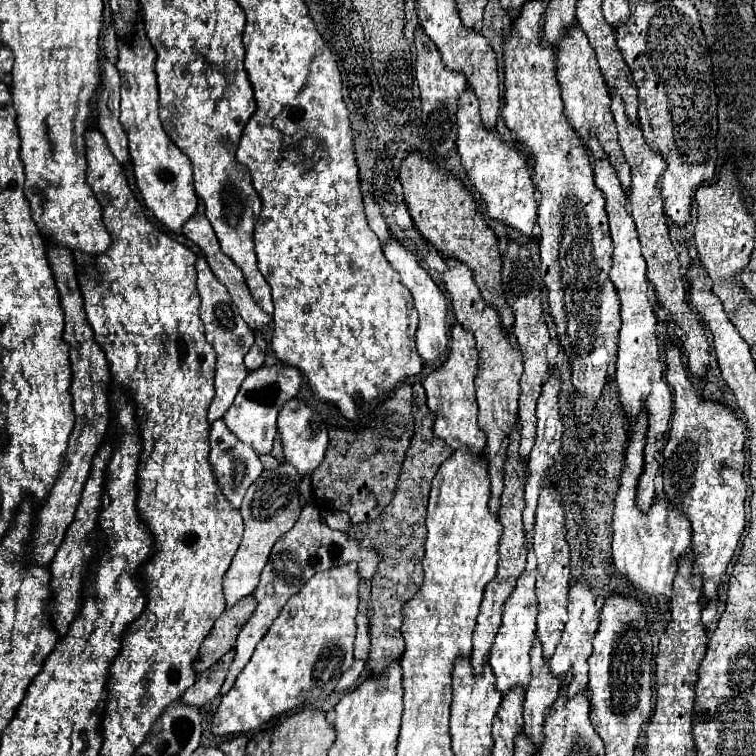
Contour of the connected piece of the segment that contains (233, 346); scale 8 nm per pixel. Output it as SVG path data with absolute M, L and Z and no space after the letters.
M203 255L197 257L195 271L197 271L197 289L199 289L199 297L201 297L199 315L201 315L201 321L205 323L205 337L213 345L213 349L217 353L217 367L215 367L215 391L217 393L215 393L215 399L213 399L213 403L209 407L209 415L207 415L209 423L213 423L215 419L221 419L227 413L227 409L231 407L231 403L233 403L233 399L235 399L235 395L239 391L239 385L247 377L243 357L251 349L251 345L255 341L255 333L241 319L235 303L229 297L227 287L223 287L221 281L217 281L217 277L209 269Z

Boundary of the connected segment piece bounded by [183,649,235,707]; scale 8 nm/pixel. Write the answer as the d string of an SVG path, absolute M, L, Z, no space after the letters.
M235 649L225 653L215 665L211 665L211 669L201 673L197 677L197 681L183 693L183 703L201 707L203 703L211 701L221 691L221 685L223 685L227 673L229 673L233 659L235 659Z

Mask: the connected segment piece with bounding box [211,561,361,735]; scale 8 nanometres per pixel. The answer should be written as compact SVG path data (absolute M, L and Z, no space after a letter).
M351 561L345 565L337 565L327 571L315 573L299 589L299 593L285 603L279 617L267 631L267 635L259 641L251 661L239 673L235 685L229 689L227 695L223 695L221 705L211 723L213 735L237 735L237 733L253 731L255 727L261 727L263 723L267 723L271 717L281 715L285 711L293 711L297 707L301 709L307 701L313 701L313 697L315 699L327 697L335 689L339 677L353 663L353 641L355 641L355 631L357 631L355 617L357 617L357 607L359 607L359 591L357 591L359 583L361 583L361 577L357 571L357 563Z

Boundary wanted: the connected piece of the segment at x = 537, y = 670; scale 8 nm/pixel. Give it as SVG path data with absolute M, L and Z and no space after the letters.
M535 637L531 643L531 681L527 685L525 705L523 705L525 707L523 731L535 743L535 747L541 747L543 743L543 721L545 721L547 709L555 703L559 689L561 689L561 683L551 673L549 663L543 657L541 643Z

